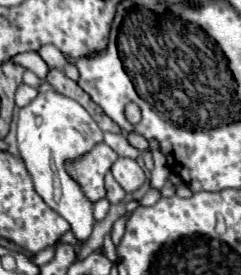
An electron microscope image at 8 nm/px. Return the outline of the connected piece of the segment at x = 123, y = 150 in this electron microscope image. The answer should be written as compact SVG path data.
M120 133L113 134L111 137L108 134L104 136L104 142L107 143L119 156L123 157L124 154L133 159L137 159L140 152L132 147L126 137L123 137Z

